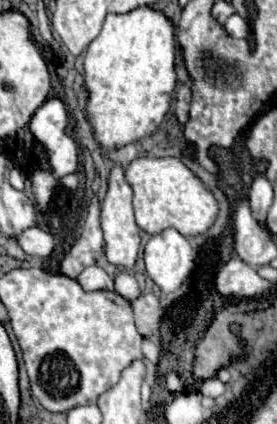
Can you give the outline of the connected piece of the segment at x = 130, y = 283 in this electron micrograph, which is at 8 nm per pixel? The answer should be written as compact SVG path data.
M119 270L119 272L115 274L115 292L121 294L121 296L123 296L125 300L129 300L129 302L135 300L135 298L141 294L135 276L133 276L131 272L123 272L123 270Z

